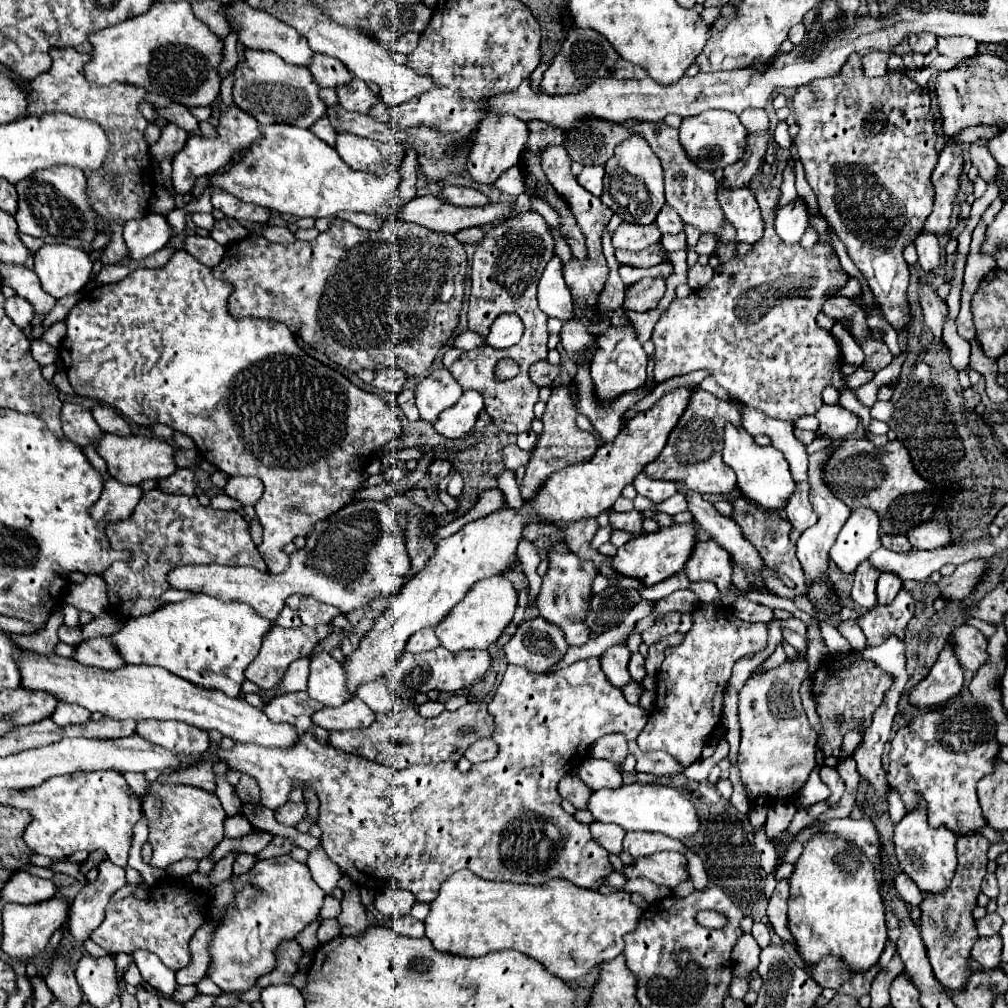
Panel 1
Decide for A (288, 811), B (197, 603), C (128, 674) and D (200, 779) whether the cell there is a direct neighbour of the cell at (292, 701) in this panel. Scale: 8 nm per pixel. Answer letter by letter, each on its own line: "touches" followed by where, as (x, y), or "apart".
A: apart
B: apart
C: touches (281, 722)
D: apart

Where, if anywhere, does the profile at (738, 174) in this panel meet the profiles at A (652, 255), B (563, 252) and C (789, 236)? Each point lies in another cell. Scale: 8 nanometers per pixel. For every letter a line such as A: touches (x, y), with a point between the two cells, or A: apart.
A: apart
B: apart
C: apart

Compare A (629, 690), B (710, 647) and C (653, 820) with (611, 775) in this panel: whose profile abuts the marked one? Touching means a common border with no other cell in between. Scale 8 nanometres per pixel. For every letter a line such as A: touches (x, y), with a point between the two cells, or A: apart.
A: apart
B: apart
C: touches (608, 787)

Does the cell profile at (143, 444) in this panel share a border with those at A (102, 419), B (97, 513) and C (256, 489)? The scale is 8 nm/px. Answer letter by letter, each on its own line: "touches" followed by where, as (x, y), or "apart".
A: touches (116, 434)
B: touches (122, 483)
C: apart

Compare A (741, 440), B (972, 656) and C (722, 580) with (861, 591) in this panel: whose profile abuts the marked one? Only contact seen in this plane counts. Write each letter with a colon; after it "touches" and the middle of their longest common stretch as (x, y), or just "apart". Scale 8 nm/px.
A: apart
B: apart
C: apart

